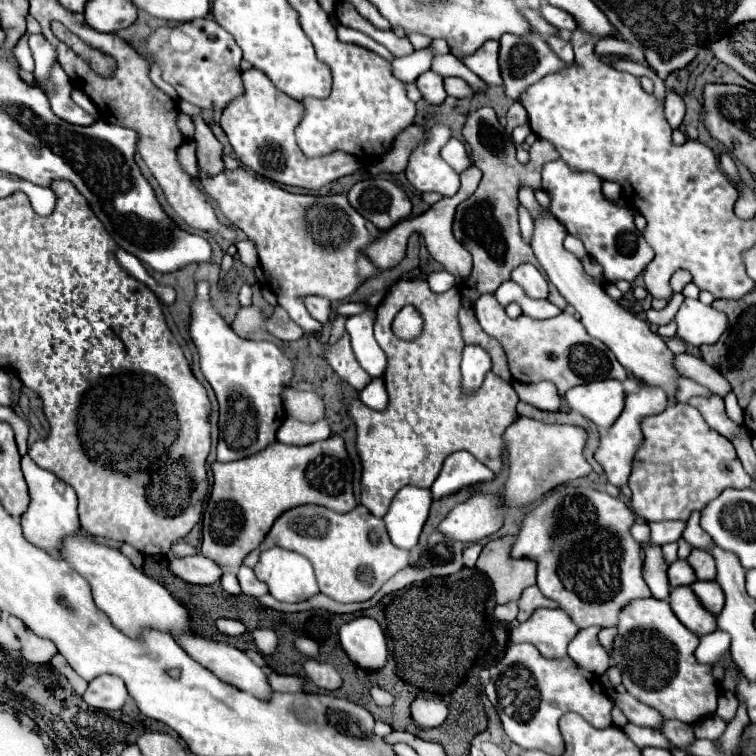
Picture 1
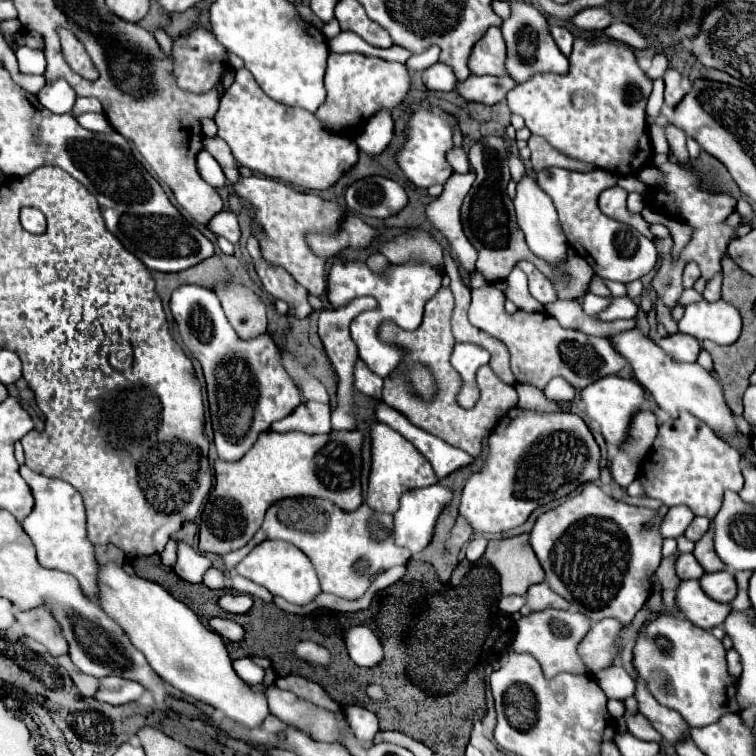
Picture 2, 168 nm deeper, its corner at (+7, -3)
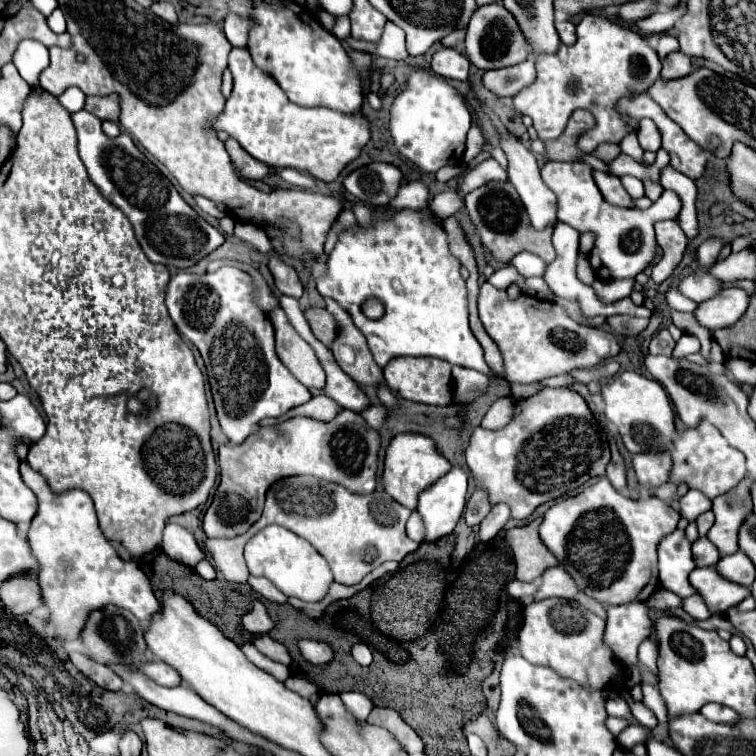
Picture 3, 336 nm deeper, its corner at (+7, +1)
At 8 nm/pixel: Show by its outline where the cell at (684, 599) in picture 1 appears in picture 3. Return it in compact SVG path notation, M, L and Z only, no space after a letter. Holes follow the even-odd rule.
M715 566L695 568L689 574L689 582L705 600L711 614L725 614L729 608L737 606L745 596L749 596L749 588L721 578Z

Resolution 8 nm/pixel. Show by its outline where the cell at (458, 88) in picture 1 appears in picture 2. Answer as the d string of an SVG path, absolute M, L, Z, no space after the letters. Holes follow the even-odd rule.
M471 74L465 82L457 84L457 92L469 102L497 104L515 86L517 82L509 76L473 76Z

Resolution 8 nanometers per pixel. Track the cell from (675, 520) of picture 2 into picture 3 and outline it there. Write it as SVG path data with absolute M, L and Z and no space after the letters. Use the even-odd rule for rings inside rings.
M689 490L681 500L681 518L685 518L687 522L693 522L699 514L707 512L711 508L711 500L707 496L703 496L699 490Z

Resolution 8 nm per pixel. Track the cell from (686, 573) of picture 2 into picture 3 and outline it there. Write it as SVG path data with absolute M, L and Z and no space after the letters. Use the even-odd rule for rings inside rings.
M703 536L703 538L699 538L695 544L693 544L693 548L691 548L691 552L693 552L693 558L695 558L695 564L697 564L697 568L705 568L705 566L715 566L717 562L719 562L719 552L717 552L717 548Z

